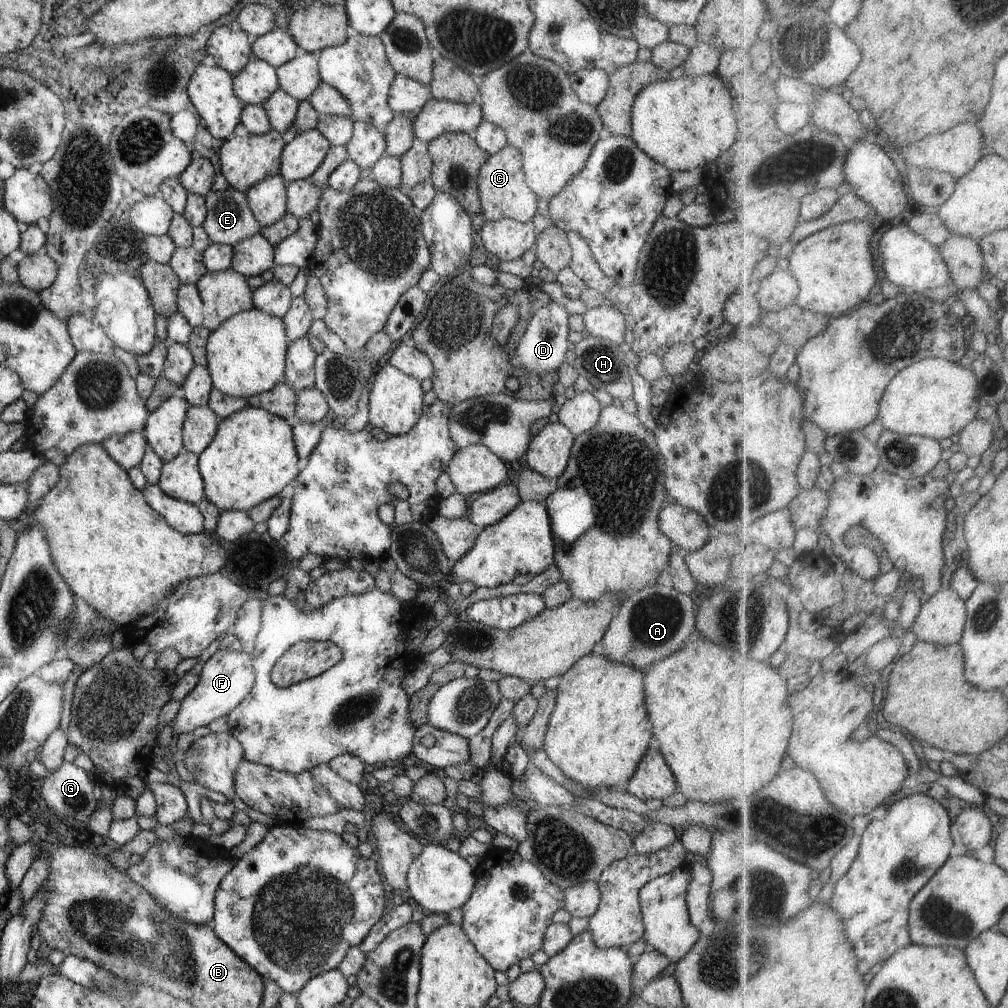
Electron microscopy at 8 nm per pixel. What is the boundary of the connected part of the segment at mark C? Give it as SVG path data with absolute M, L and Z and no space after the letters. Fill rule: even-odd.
M506 145L500 152L490 155L478 171L478 192L482 214L487 221L512 219L516 222L528 223L537 214L539 198L526 184L523 160L520 151L512 145Z

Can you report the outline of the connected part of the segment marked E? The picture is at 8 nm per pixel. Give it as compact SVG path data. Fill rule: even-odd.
M229 186L224 189L224 191L210 190L210 192L205 195L204 200L206 202L207 215L202 225L213 243L233 247L241 240L246 240L260 233L262 226L260 226L258 220L254 218L245 193Z

